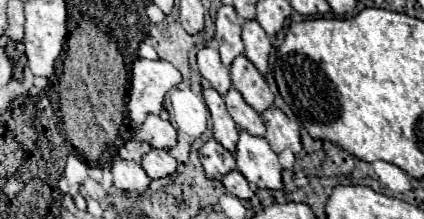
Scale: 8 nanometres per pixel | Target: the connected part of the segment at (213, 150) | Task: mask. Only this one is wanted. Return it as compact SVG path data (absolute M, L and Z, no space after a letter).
M208 139L200 151L200 161L202 167L206 171L206 177L212 179L220 179L222 175L230 173L232 169L236 169L236 159L232 153L228 153L228 149L224 149L216 139Z

